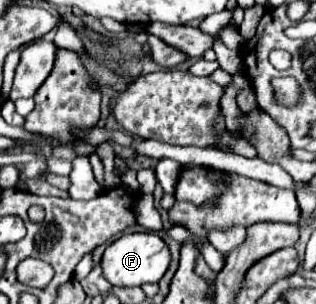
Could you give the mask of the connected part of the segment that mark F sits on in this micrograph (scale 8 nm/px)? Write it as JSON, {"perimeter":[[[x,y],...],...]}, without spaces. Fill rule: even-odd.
{"perimeter":[[[128,233],[122,235],[120,239],[116,239],[102,257],[102,269],[104,269],[104,277],[112,283],[112,285],[120,285],[120,287],[134,287],[134,285],[144,285],[144,283],[158,283],[164,273],[168,271],[172,261],[170,249],[164,243],[162,237],[158,237],[156,233]]]}

